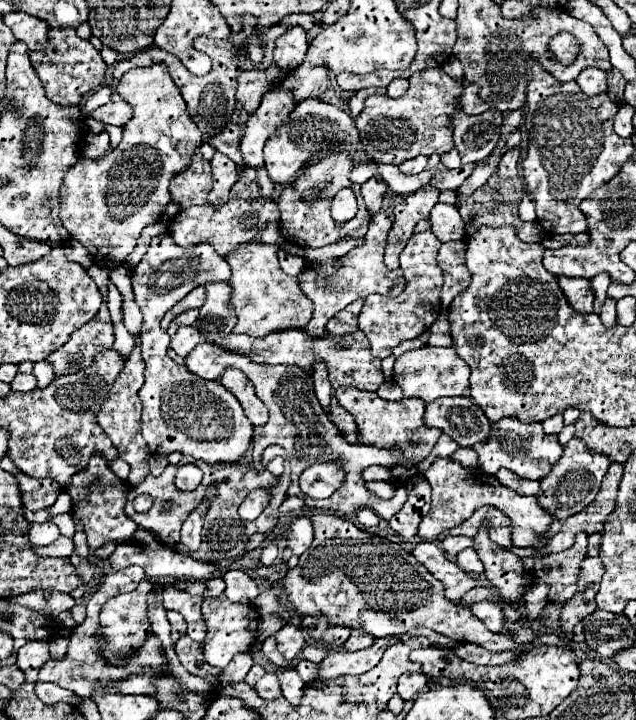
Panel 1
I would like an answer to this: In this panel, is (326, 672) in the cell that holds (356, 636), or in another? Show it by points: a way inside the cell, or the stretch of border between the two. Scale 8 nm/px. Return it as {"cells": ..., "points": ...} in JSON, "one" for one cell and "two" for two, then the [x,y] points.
{"cells":"two","points":[[342,647],[345,648],[347,651],[352,652],[367,650],[367,647],[373,646],[373,643],[376,641],[376,638]]}

